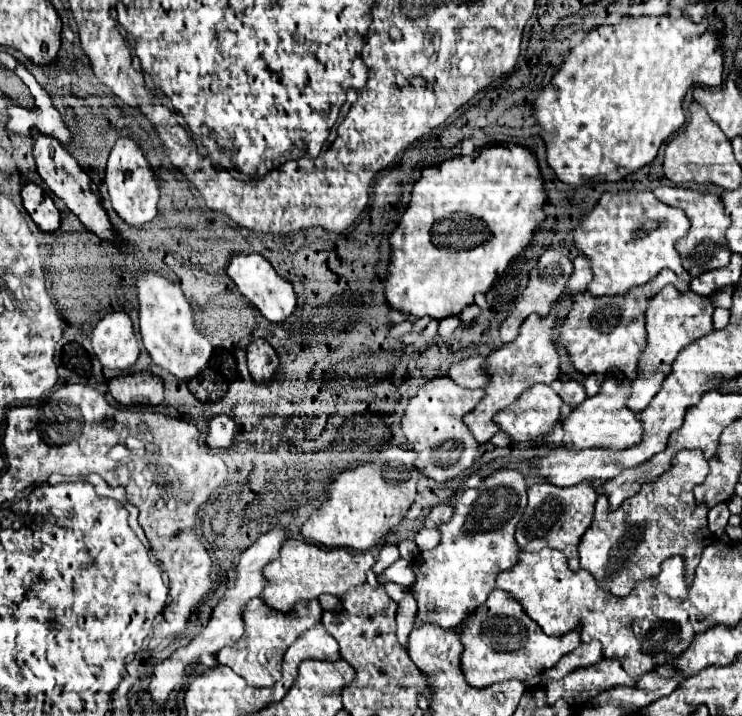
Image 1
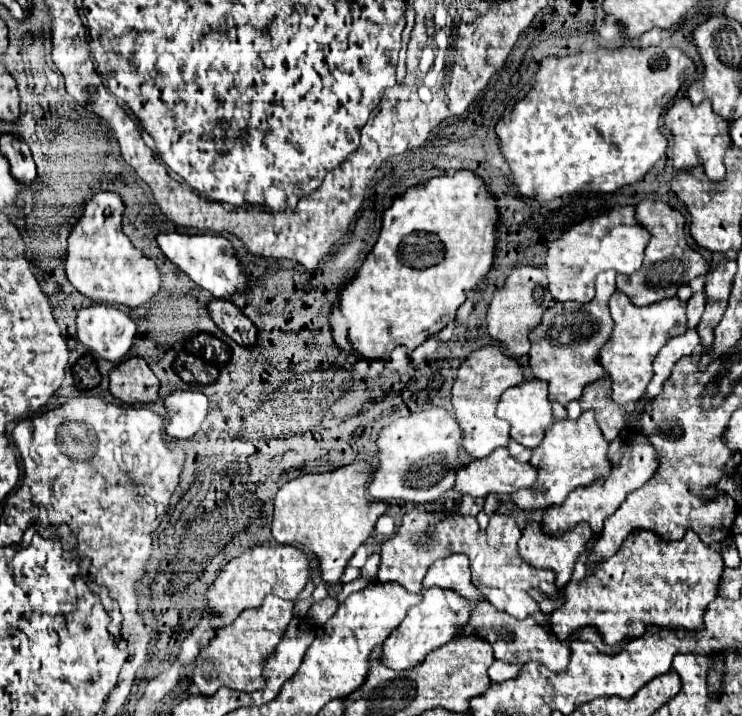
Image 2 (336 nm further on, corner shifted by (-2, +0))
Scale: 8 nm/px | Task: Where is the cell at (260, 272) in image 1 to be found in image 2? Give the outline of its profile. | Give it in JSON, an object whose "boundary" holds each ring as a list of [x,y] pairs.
{"boundary":[[[161,233],[157,235],[157,245],[163,251],[163,255],[177,265],[179,271],[183,271],[191,281],[195,281],[199,287],[211,291],[217,299],[229,297],[235,293],[235,289],[243,289],[245,275],[237,263],[237,257],[233,255],[233,247],[229,239],[221,235],[185,235],[185,233]]]}

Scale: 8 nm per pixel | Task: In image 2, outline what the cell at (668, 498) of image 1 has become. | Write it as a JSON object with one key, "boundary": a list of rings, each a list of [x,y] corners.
{"boundary":[[[690,529],[680,541],[663,541],[661,537],[655,537],[655,533],[635,531],[625,539],[621,549],[605,563],[599,563],[593,573],[589,573],[585,565],[589,549],[591,545],[587,545],[583,557],[579,557],[575,565],[575,573],[569,585],[563,589],[563,599],[565,599],[563,607],[557,609],[549,621],[551,631],[559,641],[569,639],[577,629],[583,627],[593,627],[607,645],[619,643],[623,639],[641,637],[647,625],[667,627],[667,629],[687,629],[687,631],[695,631],[703,627],[705,607],[717,597],[717,585],[725,567],[717,545],[703,543],[697,533]]]}

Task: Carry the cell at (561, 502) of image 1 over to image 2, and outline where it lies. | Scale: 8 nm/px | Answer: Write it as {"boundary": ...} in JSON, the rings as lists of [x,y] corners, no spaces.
{"boundary":[[[527,523],[525,529],[523,529],[523,537],[519,541],[519,553],[533,567],[551,569],[555,573],[557,587],[563,589],[573,575],[573,567],[575,567],[577,557],[585,551],[585,545],[591,537],[593,537],[593,533],[591,533],[591,527],[587,523],[579,523],[575,529],[569,529],[561,537],[543,537],[543,531],[539,529],[539,523]]]}

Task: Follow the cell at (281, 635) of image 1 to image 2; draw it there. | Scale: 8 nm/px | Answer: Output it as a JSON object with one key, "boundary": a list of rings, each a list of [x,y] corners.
{"boundary":[[[267,595],[259,609],[245,609],[231,625],[217,629],[215,637],[207,647],[201,647],[199,657],[195,659],[195,671],[191,681],[197,685],[201,695],[213,695],[219,687],[229,687],[235,691],[255,691],[263,687],[263,657],[275,649],[279,633],[291,621],[293,603]]]}

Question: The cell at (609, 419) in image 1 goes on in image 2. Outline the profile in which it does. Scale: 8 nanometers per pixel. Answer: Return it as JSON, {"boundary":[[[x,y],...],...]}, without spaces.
{"boundary":[[[593,411],[581,413],[577,421],[555,421],[547,429],[543,443],[533,449],[533,455],[529,459],[529,463],[537,469],[537,483],[529,489],[515,491],[511,503],[517,511],[539,511],[561,505],[577,487],[587,487],[591,485],[591,481],[607,477],[611,469],[611,465],[607,465],[607,445],[609,443],[603,439]]]}

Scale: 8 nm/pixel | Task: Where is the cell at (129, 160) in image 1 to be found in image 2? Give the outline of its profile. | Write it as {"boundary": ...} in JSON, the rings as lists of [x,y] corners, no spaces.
{"boundary":[[[97,193],[85,203],[83,215],[71,227],[67,237],[65,275],[69,283],[85,297],[109,305],[139,307],[149,303],[159,291],[157,265],[147,259],[121,233],[123,201],[117,193]]]}

